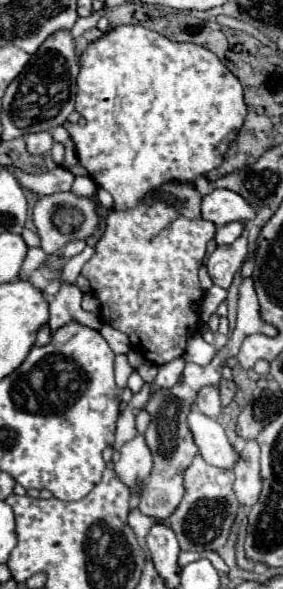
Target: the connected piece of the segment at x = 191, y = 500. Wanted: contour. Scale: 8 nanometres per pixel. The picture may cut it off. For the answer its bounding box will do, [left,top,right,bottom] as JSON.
[167,454,239,552]

